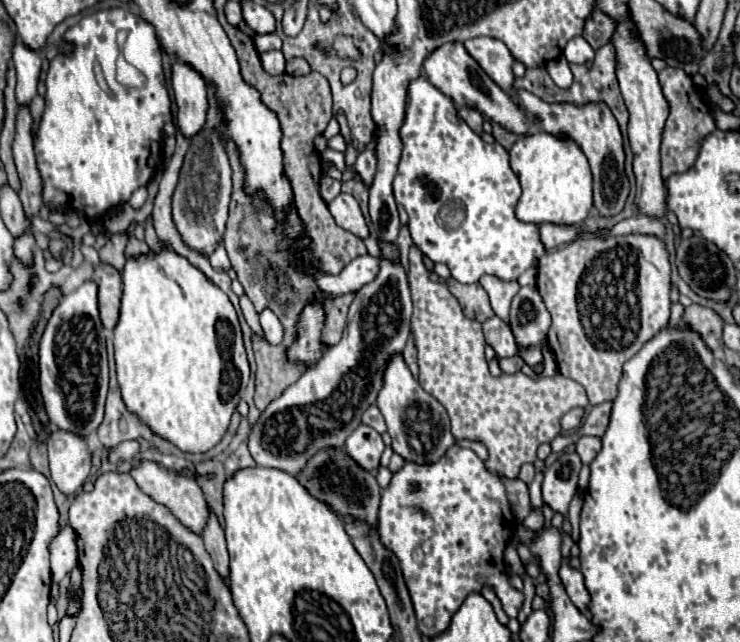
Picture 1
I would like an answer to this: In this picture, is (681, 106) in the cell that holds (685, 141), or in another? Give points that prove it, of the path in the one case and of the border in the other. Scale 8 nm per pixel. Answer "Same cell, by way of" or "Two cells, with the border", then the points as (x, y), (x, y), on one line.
Same cell, by way of (690, 136)

